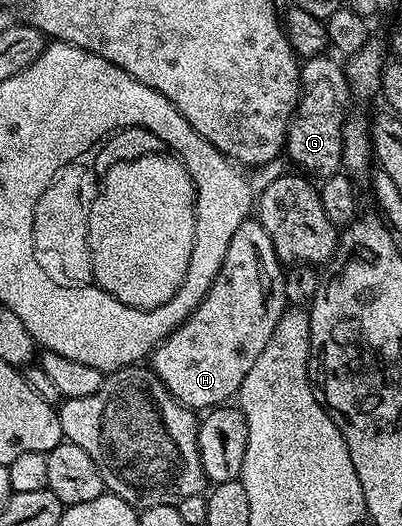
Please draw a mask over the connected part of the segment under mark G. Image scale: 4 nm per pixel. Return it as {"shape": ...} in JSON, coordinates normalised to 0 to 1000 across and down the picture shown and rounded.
{"shape":[[[811,103],[754,116],[744,135],[741,198],[711,249],[709,287],[759,329],[813,338],[851,314],[851,238],[861,226],[861,198],[871,192],[868,163],[853,124]]]}

